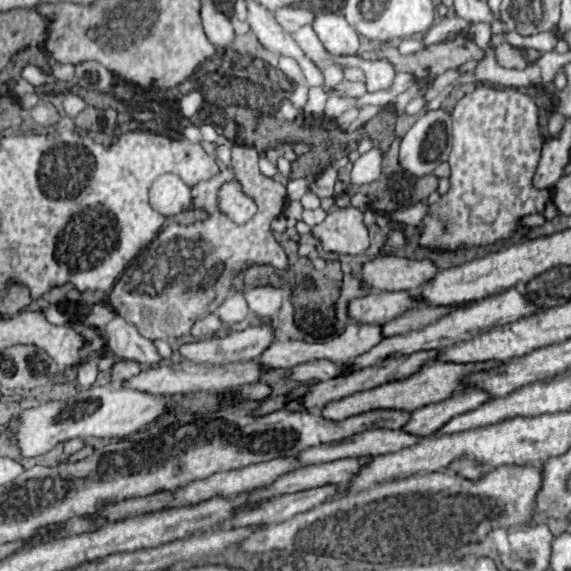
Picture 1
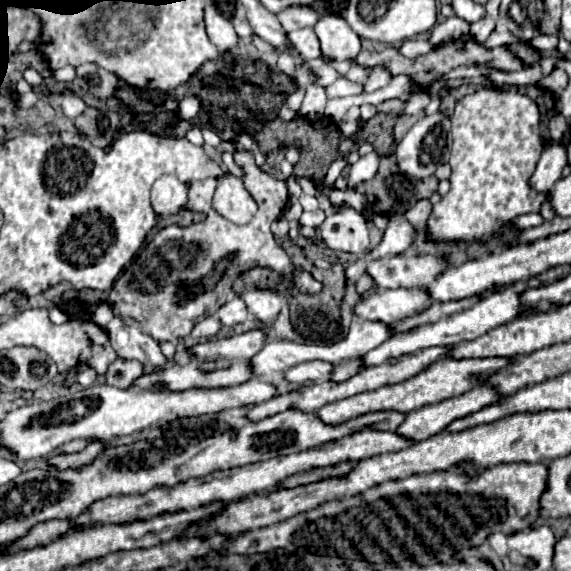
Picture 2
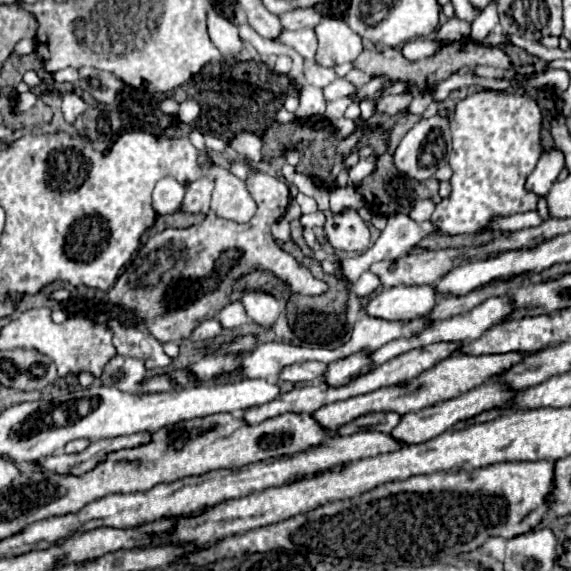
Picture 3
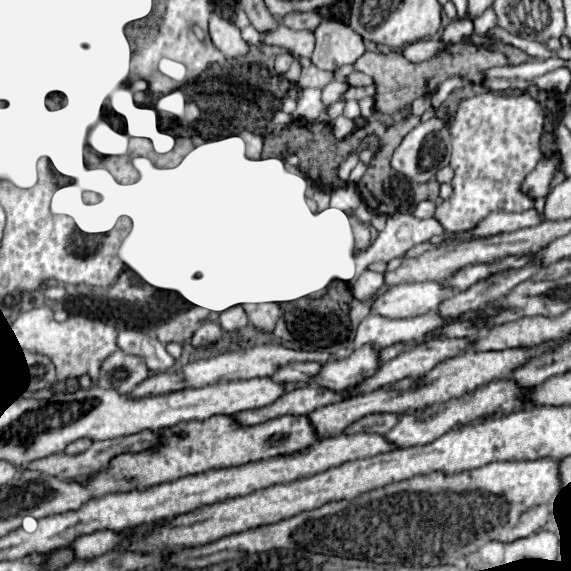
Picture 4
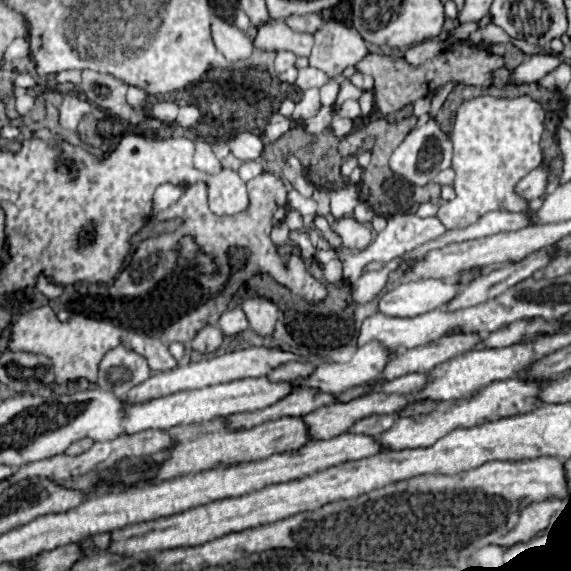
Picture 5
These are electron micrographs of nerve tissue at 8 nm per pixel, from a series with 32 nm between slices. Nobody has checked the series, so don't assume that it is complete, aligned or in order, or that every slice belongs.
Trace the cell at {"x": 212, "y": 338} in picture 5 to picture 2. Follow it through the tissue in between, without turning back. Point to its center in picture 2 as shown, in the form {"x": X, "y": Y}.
{"x": 211, "y": 326}

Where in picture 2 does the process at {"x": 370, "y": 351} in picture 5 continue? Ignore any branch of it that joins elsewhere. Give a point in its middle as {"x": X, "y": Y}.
{"x": 344, "y": 370}

